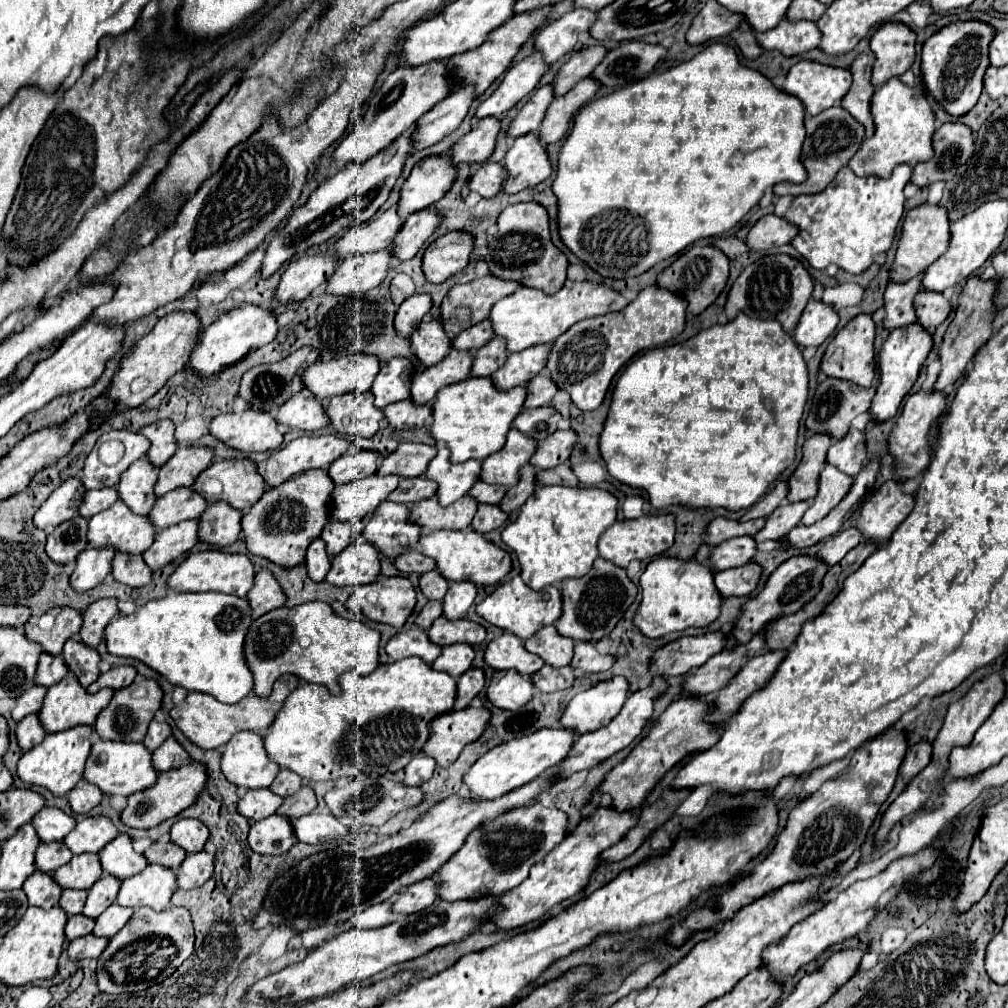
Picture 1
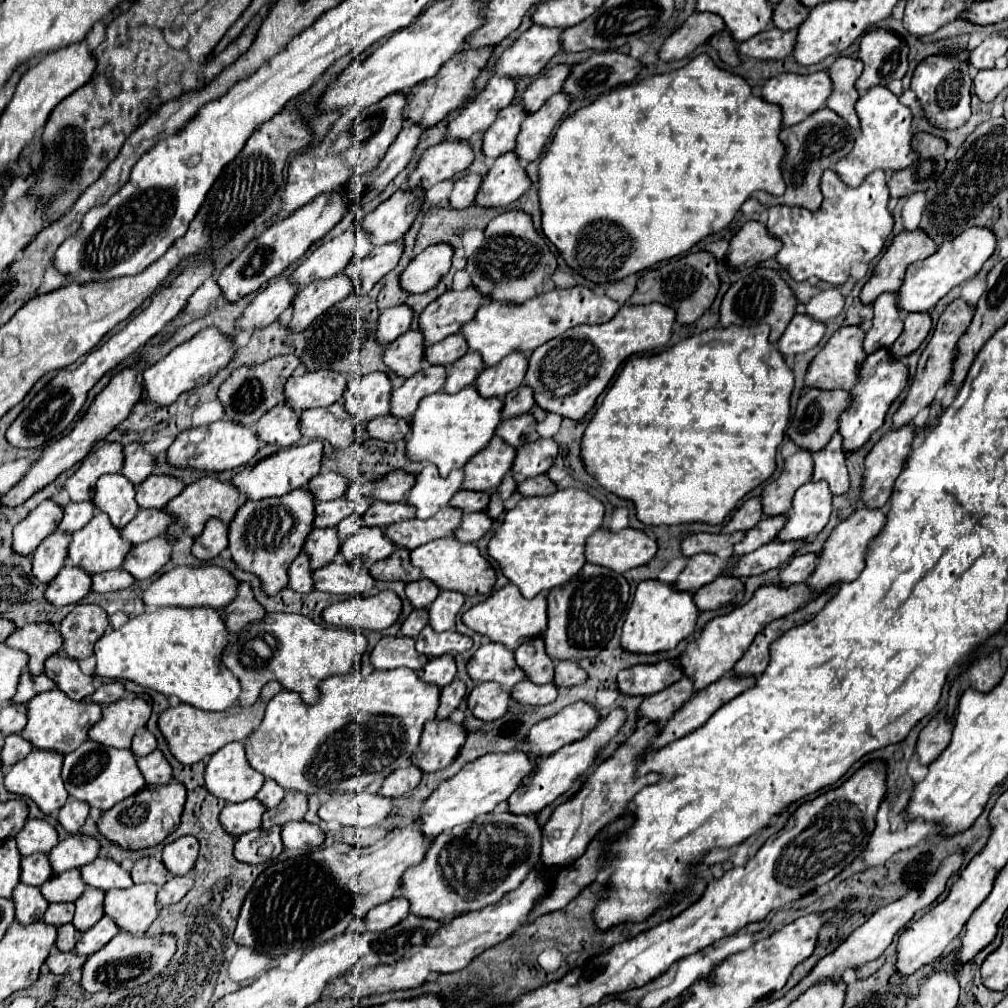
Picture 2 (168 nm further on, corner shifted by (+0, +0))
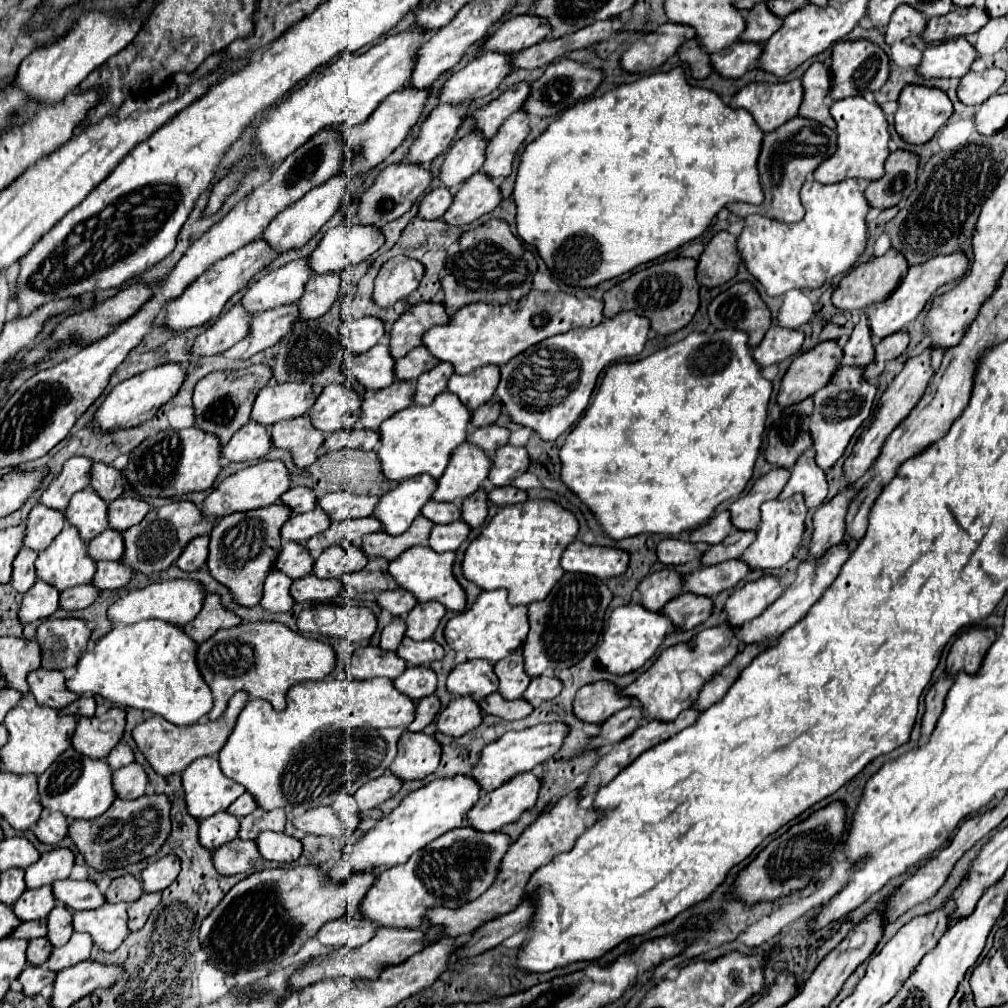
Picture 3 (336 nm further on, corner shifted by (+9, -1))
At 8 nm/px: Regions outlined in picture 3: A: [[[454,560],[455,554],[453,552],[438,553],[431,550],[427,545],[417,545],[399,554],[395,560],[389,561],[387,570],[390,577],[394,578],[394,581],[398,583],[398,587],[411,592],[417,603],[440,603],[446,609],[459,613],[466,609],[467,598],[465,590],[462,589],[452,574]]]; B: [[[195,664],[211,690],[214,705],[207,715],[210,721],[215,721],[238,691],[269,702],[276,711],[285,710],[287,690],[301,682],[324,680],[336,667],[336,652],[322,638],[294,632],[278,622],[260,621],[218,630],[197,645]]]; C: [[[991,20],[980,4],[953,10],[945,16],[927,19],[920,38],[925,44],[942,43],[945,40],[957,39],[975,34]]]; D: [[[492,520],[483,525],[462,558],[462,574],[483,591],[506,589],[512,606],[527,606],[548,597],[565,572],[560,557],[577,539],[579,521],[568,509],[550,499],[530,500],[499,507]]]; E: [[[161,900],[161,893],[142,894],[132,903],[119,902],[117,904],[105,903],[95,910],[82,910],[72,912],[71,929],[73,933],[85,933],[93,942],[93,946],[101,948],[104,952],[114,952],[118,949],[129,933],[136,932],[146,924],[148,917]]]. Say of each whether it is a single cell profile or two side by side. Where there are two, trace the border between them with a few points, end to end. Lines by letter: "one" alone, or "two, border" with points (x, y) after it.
A: one
B: one
C: one
D: one
E: two, border (129, 903), (126, 909), (128, 933)

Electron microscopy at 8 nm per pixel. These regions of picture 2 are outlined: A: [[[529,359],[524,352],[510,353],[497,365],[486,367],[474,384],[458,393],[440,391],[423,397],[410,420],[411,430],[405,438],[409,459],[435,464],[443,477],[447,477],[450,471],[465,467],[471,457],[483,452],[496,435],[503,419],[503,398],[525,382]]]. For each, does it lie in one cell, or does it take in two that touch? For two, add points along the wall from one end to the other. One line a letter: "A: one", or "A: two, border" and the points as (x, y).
A: two, border (474, 383), (478, 392), (483, 396), (498, 396), (502, 398)

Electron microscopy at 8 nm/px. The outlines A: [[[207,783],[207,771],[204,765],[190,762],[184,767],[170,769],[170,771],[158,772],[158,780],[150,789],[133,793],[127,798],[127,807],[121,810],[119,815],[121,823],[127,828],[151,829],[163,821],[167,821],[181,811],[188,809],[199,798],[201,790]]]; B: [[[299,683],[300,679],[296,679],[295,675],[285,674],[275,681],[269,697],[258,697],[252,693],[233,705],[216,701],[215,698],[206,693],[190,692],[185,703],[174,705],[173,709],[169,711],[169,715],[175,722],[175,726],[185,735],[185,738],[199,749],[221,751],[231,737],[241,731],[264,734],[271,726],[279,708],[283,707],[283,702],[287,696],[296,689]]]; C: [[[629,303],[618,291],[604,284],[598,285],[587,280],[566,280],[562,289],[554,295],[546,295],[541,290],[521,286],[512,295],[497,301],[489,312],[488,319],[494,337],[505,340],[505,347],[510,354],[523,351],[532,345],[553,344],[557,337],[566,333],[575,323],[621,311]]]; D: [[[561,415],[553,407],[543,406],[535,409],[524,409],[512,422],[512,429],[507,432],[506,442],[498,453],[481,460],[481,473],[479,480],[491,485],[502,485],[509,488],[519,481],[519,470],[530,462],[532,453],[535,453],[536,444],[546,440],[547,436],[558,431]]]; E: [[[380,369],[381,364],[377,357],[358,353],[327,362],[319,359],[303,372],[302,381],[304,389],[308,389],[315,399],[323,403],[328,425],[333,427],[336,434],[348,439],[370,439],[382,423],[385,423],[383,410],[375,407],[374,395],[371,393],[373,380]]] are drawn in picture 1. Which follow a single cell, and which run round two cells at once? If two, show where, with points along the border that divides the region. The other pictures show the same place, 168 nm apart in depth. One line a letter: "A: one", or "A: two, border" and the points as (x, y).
A: one
B: one
C: one
D: two, border (512, 428), (515, 427), (520, 430), (536, 443)
E: two, border (370, 390), (344, 392), (330, 396), (322, 402)

